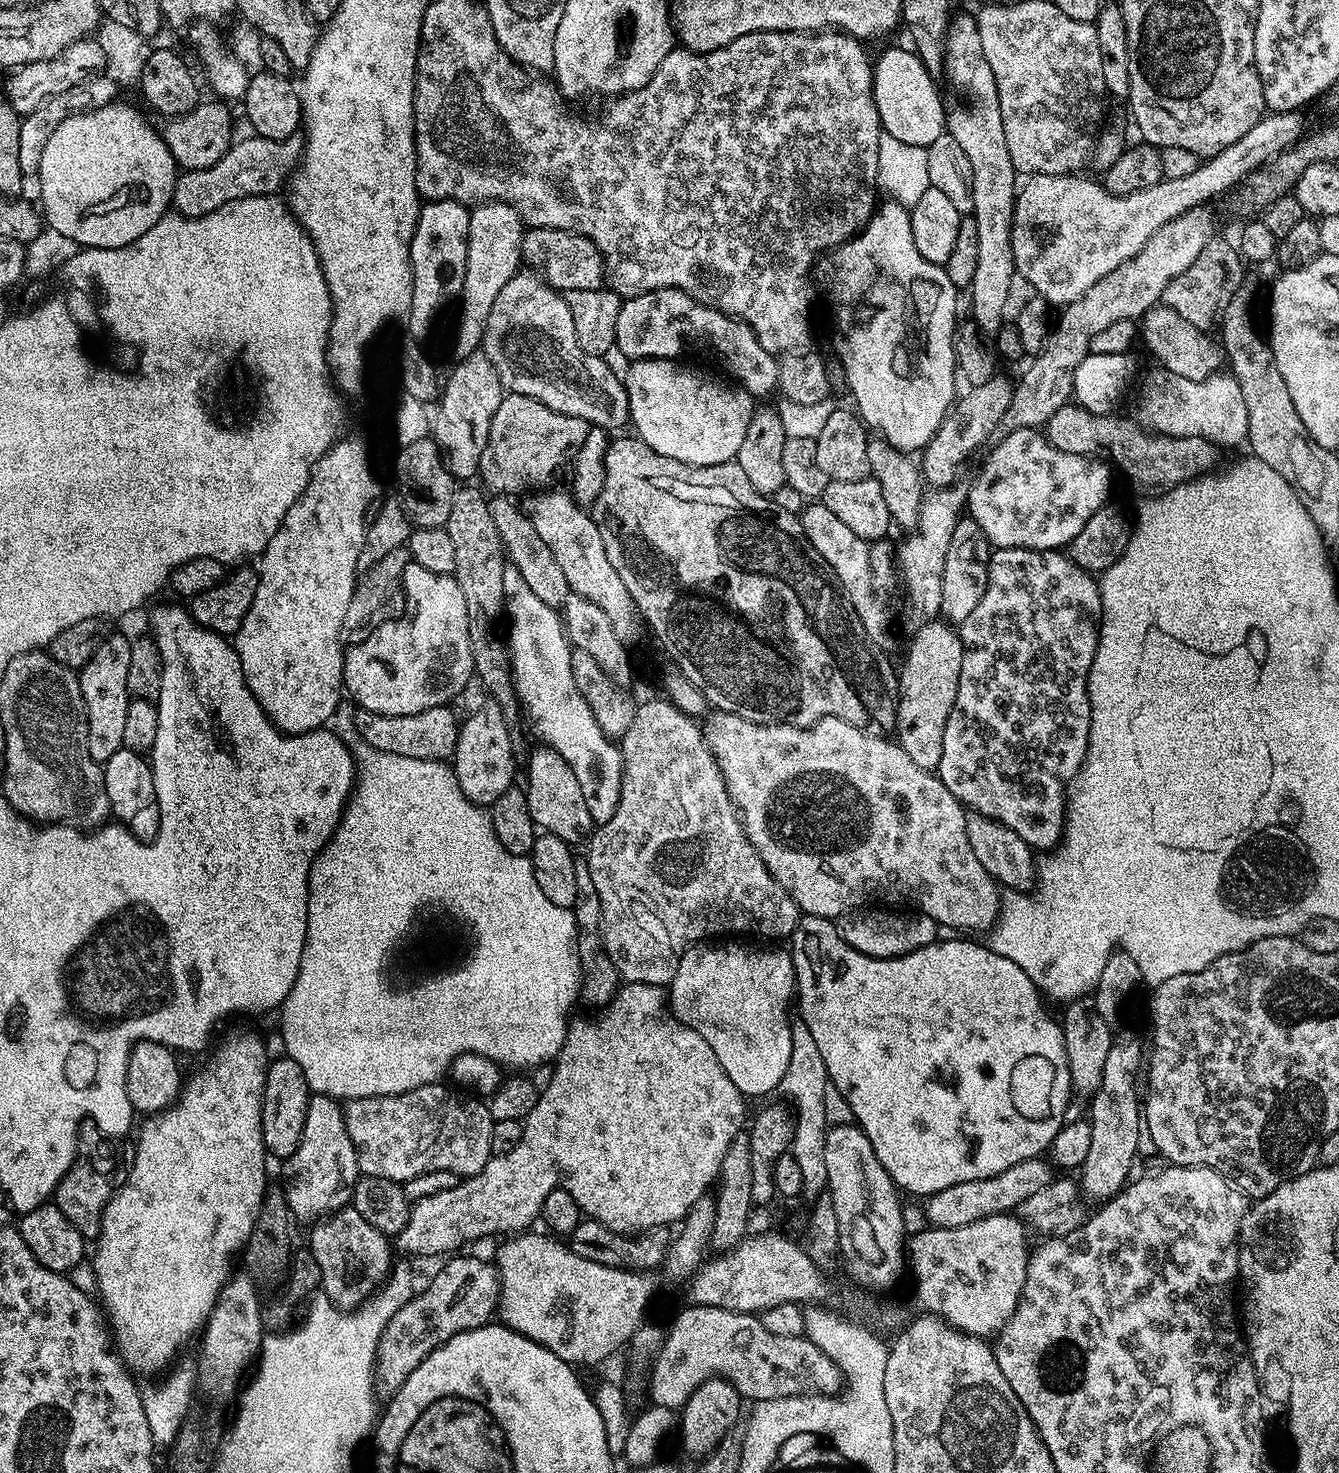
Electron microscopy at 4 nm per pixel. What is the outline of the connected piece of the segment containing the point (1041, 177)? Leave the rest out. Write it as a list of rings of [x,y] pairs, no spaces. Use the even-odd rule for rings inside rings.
[[[1299,111],[1295,112],[1273,112],[1261,116],[1258,122],[1254,122],[1254,126],[1250,126],[1250,130],[1246,130],[1246,134],[1242,134],[1242,138],[1238,138],[1238,142],[1234,142],[1230,146],[1226,146],[1218,154],[1207,157],[1198,166],[1198,170],[1193,170],[1191,174],[1185,174],[1183,178],[1170,178],[1169,180],[1159,180],[1154,186],[1146,186],[1146,190],[1134,190],[1134,194],[1110,194],[1105,190],[1103,183],[1087,180],[1084,174],[1069,174],[1067,176],[1055,176],[1054,174],[1032,174],[1027,177],[1028,180],[1019,185],[1016,200],[1012,203],[1012,262],[1017,273],[1024,275],[1024,280],[1033,288],[1035,295],[1039,299],[1047,302],[1049,305],[1067,306],[1073,304],[1082,294],[1086,294],[1086,290],[1090,290],[1090,286],[1094,286],[1094,282],[1098,282],[1098,278],[1102,278],[1106,274],[1110,274],[1110,270],[1114,270],[1118,266],[1122,266],[1122,262],[1126,262],[1130,258],[1134,258],[1134,254],[1138,254],[1138,250],[1142,250],[1142,246],[1146,246],[1146,242],[1158,230],[1162,230],[1162,226],[1166,226],[1166,222],[1170,222],[1174,218],[1178,218],[1182,214],[1186,214],[1186,210],[1198,208],[1207,205],[1208,200],[1212,200],[1215,196],[1220,195],[1231,184],[1239,182],[1243,176],[1248,177],[1255,173],[1256,169],[1267,165],[1281,150],[1289,147],[1301,135],[1300,127],[1303,126],[1304,120],[1300,117]]]

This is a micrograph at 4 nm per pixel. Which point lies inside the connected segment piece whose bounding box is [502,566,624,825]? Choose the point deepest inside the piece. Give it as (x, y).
(540, 652)

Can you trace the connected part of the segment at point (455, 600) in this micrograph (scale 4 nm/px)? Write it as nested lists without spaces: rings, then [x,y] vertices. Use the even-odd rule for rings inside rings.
[[[408,564],[402,577],[402,588],[404,584],[404,596],[408,599],[408,620],[388,620],[385,624],[380,624],[376,629],[373,627],[367,633],[361,644],[350,647],[344,653],[344,688],[357,701],[359,707],[377,712],[378,714],[386,714],[387,716],[397,716],[398,714],[418,714],[422,710],[430,710],[431,708],[439,708],[447,705],[448,700],[452,700],[464,687],[468,684],[468,679],[473,679],[474,669],[472,667],[472,651],[470,650],[470,638],[468,637],[468,611],[466,610],[466,598],[462,598],[462,590],[458,586],[455,575],[438,574],[434,570],[426,570],[426,566],[418,566],[417,564]]]

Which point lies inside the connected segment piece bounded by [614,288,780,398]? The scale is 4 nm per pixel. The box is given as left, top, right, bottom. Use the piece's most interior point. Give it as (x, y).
(665, 323)

